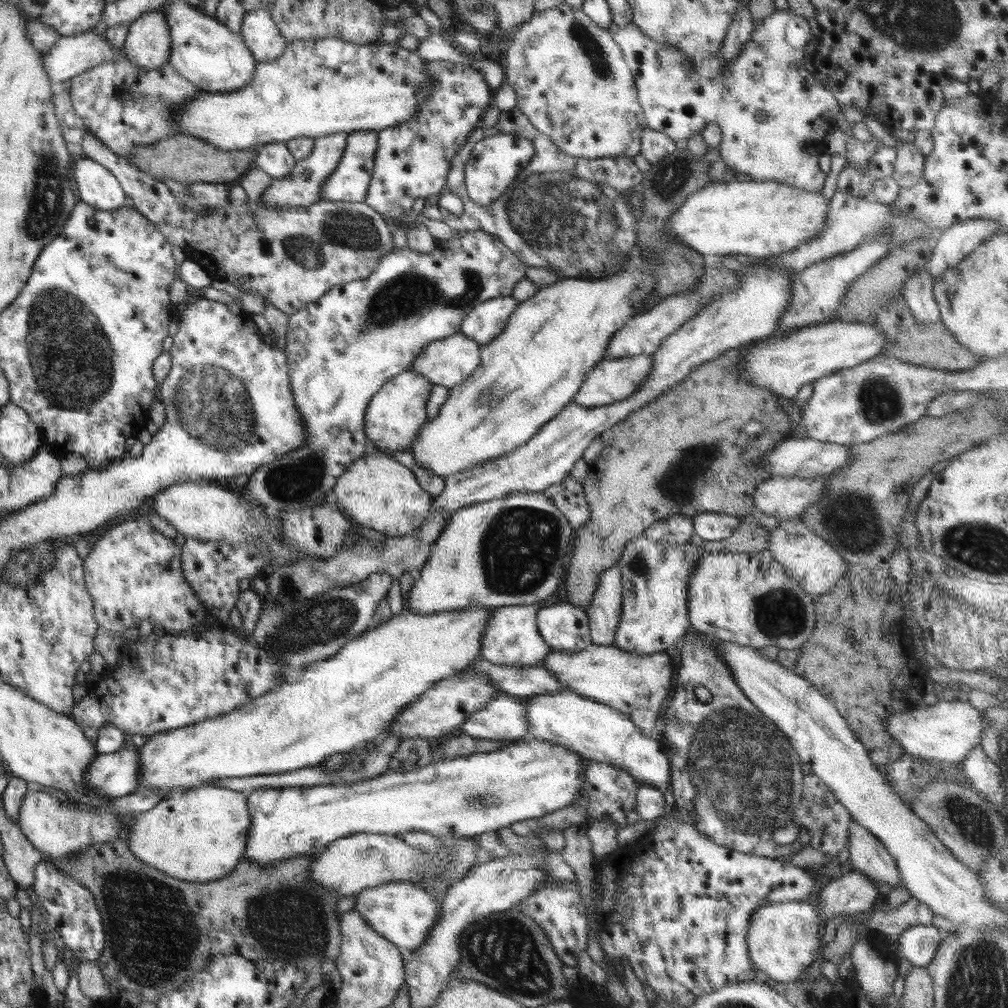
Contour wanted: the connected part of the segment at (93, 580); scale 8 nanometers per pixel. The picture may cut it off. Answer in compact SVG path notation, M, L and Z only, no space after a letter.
M123 518L113 522L113 527L95 543L84 560L84 576L85 586L93 596L94 618L97 619L100 629L122 635L128 628L138 628L142 620L148 620L155 626L157 632L176 636L184 634L186 630L202 627L202 621L207 616L206 609L184 579L182 549L174 542L175 539L160 534L154 526L150 526L148 518L144 518L144 528L142 528L142 518L136 520Z

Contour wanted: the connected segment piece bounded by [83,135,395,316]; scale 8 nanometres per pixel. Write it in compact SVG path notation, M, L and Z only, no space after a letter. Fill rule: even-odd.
M88 135L83 145L83 155L113 171L125 189L125 194L130 196L132 207L156 226L170 246L182 248L186 258L202 266L210 278L230 281L230 284L238 286L244 293L256 292L289 316L300 311L305 304L318 301L318 298L324 296L334 285L346 285L347 282L368 278L379 266L380 259L395 249L392 229L386 226L382 215L364 201L327 201L323 198L308 207L278 209L268 209L259 204L260 207L255 213L252 213L247 202L242 205L227 202L222 206L205 206L208 215L198 214L172 194L166 184L118 156L94 135Z

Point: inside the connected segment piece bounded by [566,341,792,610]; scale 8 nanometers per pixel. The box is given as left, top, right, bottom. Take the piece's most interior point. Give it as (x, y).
(658, 462)

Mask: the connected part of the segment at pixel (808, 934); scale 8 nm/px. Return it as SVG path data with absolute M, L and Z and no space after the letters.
M784 901L770 903L768 906L758 907L751 915L746 933L748 954L758 970L762 970L770 978L780 982L798 982L800 975L807 972L808 967L814 962L814 954L821 946L825 932L824 924L817 918L817 909L812 902Z

